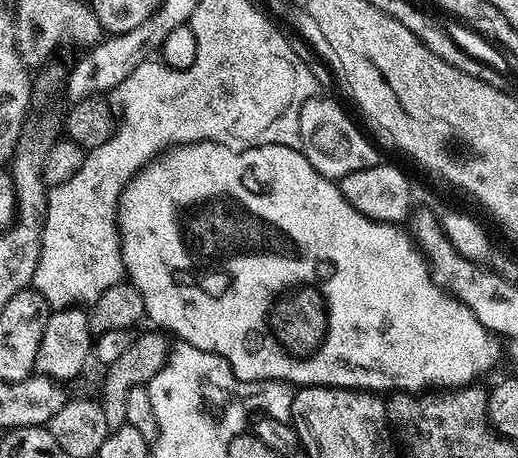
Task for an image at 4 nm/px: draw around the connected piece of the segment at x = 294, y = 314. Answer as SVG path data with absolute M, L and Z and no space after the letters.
M188 144L181 145L177 150L171 151L161 158L154 160L151 166L146 167L135 177L120 199L119 222L121 224L121 248L124 254L126 265L126 276L133 286L144 295L144 315L150 321L153 320L157 329L171 334L177 341L198 346L198 350L216 353L219 359L223 360L227 367L231 368L234 376L240 377L241 381L260 380L259 382L279 382L293 386L307 386L317 384L327 388L359 388L361 392L375 392L377 394L391 394L393 392L411 392L413 394L423 393L425 390L457 390L471 385L479 376L484 376L500 360L500 344L493 333L487 332L482 322L473 320L472 311L469 310L460 300L450 292L441 291L432 277L432 269L426 263L423 252L418 247L415 239L410 238L409 233L403 227L394 224L383 224L377 220L371 220L361 216L358 210L350 206L350 202L344 200L335 183L329 181L327 176L319 175L318 170L310 166L310 162L304 159L303 151L291 148L290 146L258 146L242 152L233 152L232 149L221 144Z

